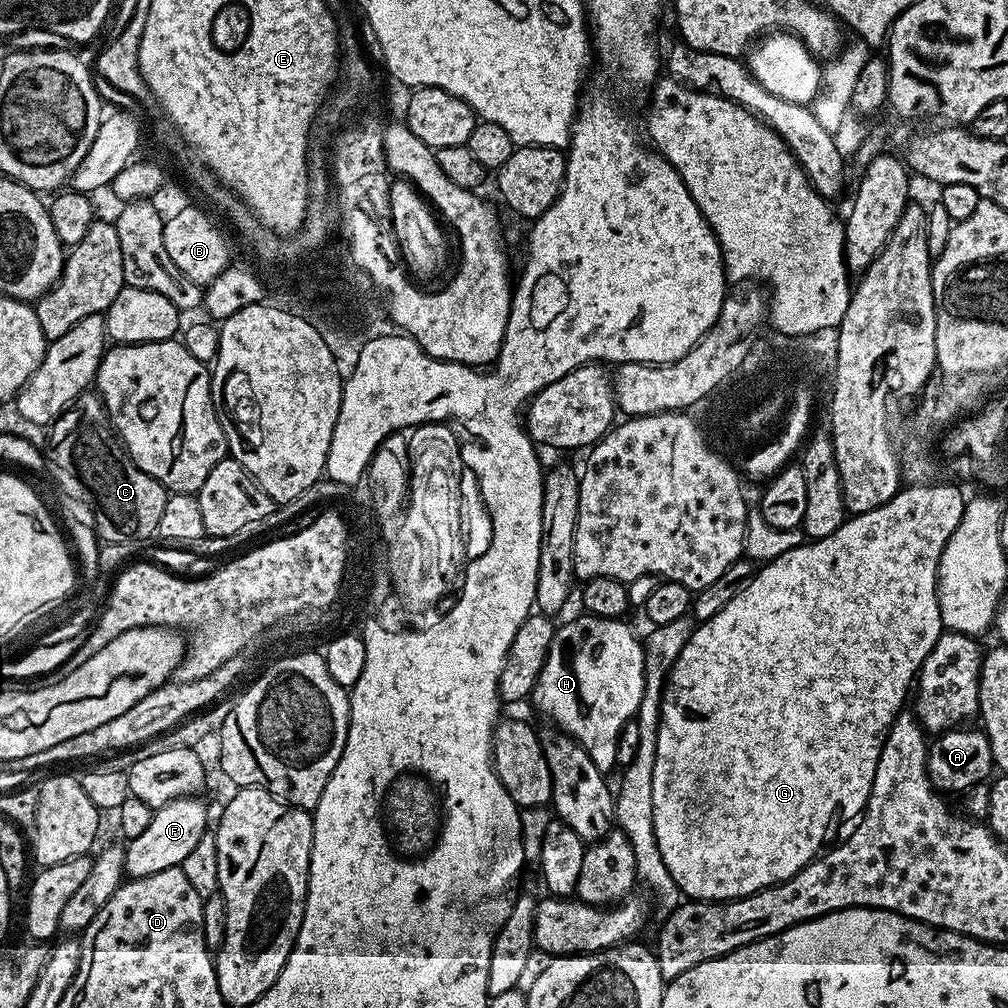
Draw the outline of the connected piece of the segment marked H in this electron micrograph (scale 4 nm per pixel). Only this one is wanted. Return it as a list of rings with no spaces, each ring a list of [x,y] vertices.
[[[580,614],[577,620],[569,624],[561,623],[550,642],[546,666],[542,666],[542,674],[530,697],[531,703],[536,703],[537,710],[549,716],[555,727],[569,732],[588,751],[594,766],[605,774],[617,767],[618,738],[622,734],[622,726],[634,719],[644,693],[644,645],[641,637],[636,637],[624,623],[623,619],[607,620],[591,614]]]

